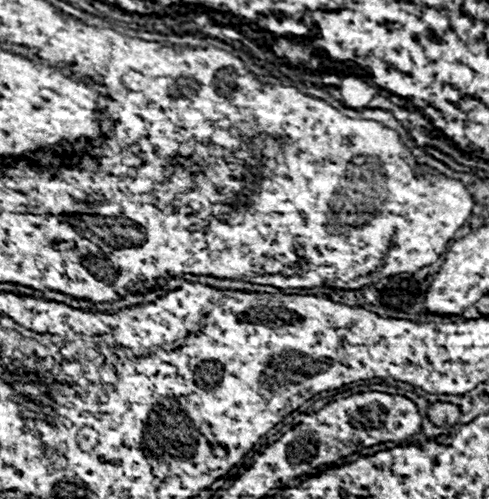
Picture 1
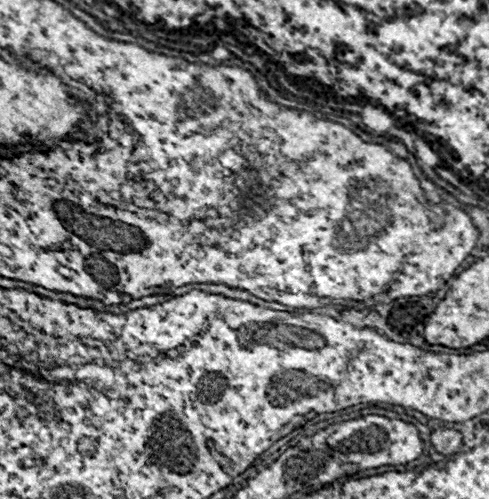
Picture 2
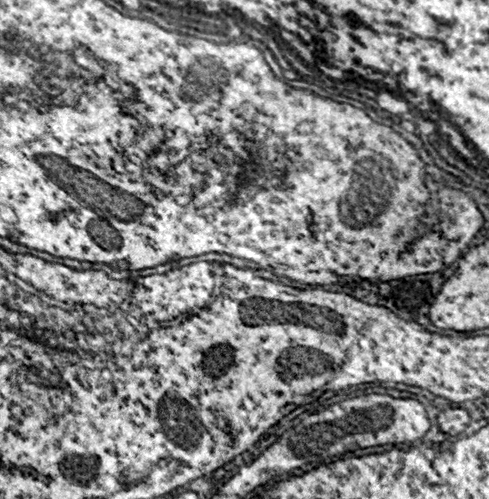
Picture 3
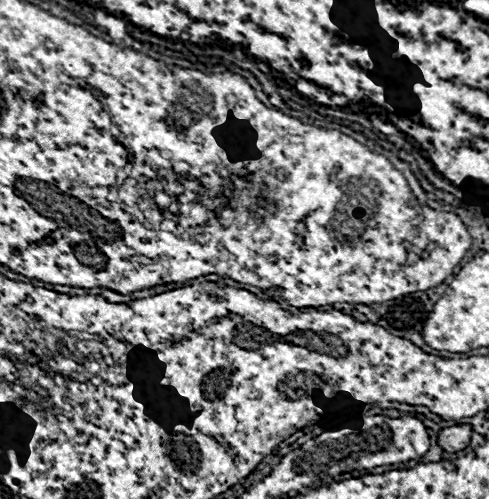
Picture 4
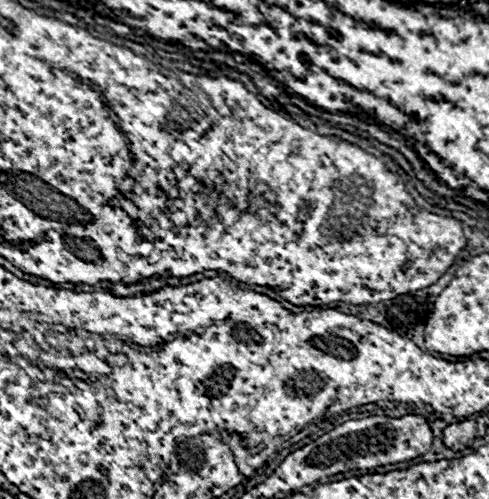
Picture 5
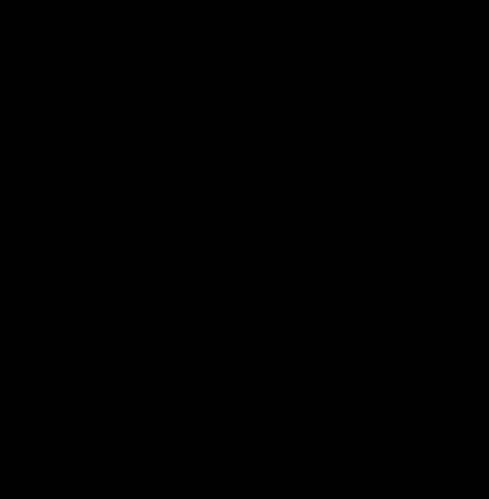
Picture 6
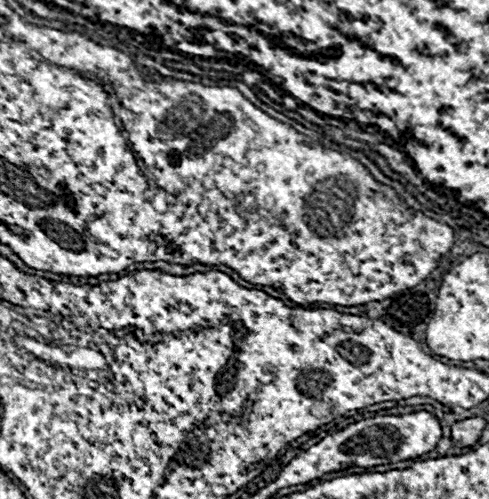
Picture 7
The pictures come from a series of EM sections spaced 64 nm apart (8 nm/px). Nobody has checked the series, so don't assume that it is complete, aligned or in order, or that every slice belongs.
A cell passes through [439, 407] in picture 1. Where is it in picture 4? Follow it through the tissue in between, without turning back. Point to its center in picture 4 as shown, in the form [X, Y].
[453, 439]

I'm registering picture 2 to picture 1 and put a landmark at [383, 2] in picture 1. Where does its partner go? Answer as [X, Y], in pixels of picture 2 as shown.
[405, 27]

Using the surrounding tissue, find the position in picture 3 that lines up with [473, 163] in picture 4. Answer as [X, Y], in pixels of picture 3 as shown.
[483, 145]

